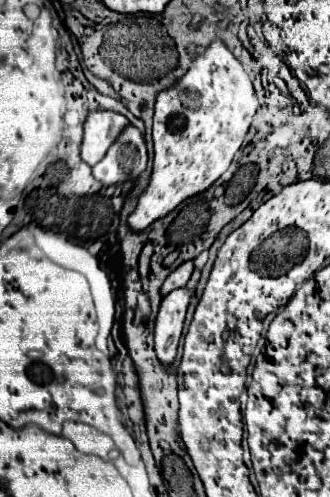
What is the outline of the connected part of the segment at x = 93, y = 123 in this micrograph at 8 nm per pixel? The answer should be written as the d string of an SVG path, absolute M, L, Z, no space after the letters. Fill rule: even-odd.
M113 111L89 113L81 143L81 159L91 167L99 163L99 159L103 159L103 155L107 153L107 147L115 143L115 135L119 135L119 131L127 127L127 123L129 121L123 115Z

